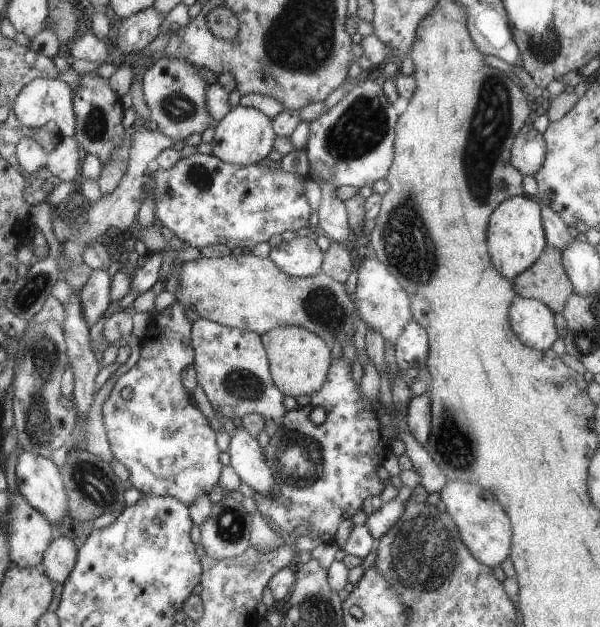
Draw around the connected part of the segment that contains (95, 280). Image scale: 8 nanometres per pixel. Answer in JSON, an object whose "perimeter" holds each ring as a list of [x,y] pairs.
{"perimeter":[[[95,269],[91,272],[87,283],[78,292],[83,316],[90,327],[98,320],[101,320],[105,310],[112,303],[110,299],[112,281],[112,278],[107,273],[107,269]]]}

